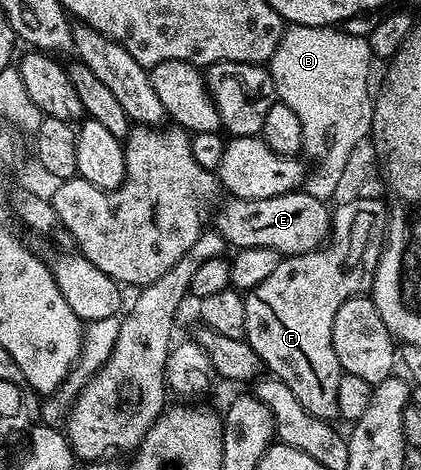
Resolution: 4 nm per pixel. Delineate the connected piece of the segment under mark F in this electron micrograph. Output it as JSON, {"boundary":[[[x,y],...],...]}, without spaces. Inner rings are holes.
{"boundary":[[[357,199],[347,201],[346,203],[338,203],[331,211],[331,226],[327,232],[327,240],[329,244],[318,246],[311,251],[305,251],[302,255],[291,255],[282,258],[281,263],[275,269],[275,273],[271,273],[271,277],[267,277],[267,281],[263,281],[258,287],[254,287],[252,291],[244,296],[245,300],[245,342],[251,345],[251,349],[255,349],[255,353],[261,359],[262,364],[266,368],[269,367],[274,371],[272,374],[276,376],[280,382],[285,383],[290,389],[291,393],[295,393],[295,397],[299,401],[299,405],[303,409],[307,409],[307,413],[311,413],[315,417],[324,419],[326,421],[333,421],[338,418],[337,413],[337,393],[339,391],[339,381],[343,374],[339,361],[335,357],[335,349],[331,341],[331,329],[335,321],[335,313],[339,313],[339,309],[346,303],[350,297],[356,296],[357,291],[361,287],[361,266],[365,263],[365,246],[369,243],[369,234],[373,231],[373,226],[377,223],[377,218],[383,215],[383,207],[381,211],[381,203],[376,199]]]}

